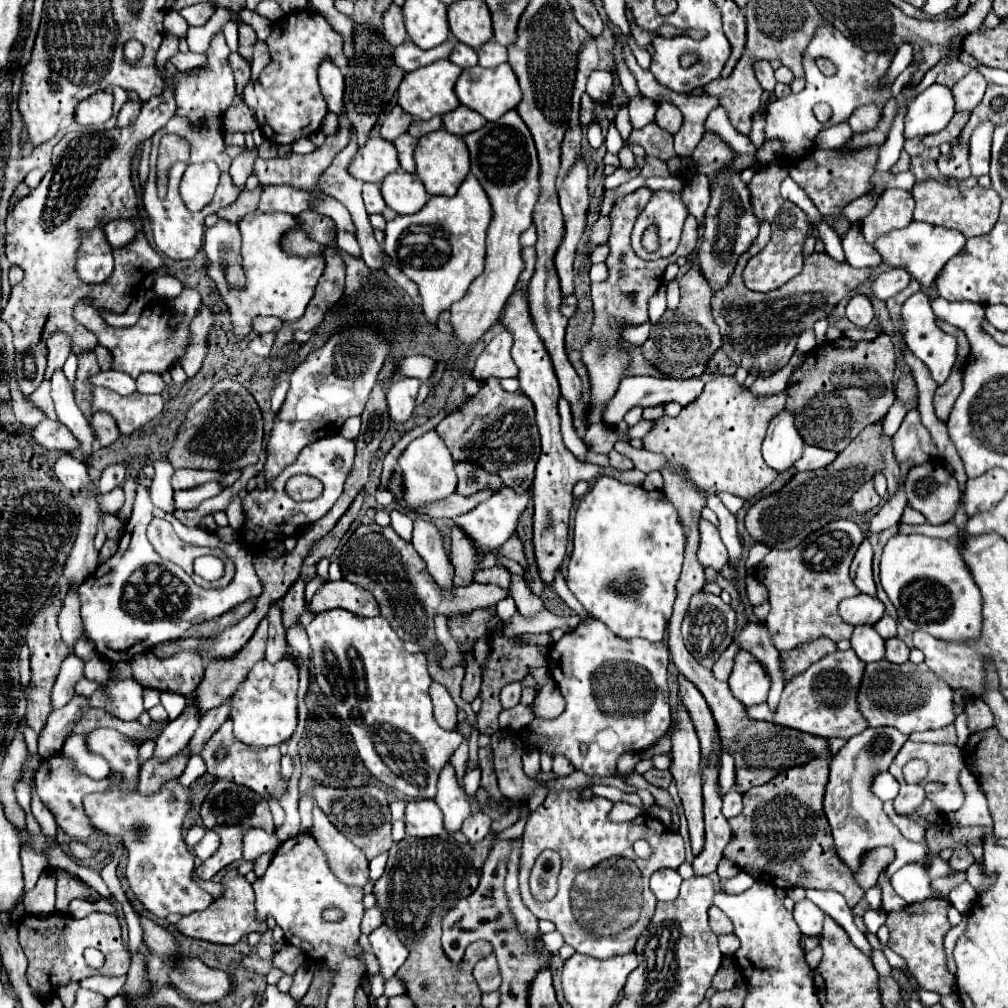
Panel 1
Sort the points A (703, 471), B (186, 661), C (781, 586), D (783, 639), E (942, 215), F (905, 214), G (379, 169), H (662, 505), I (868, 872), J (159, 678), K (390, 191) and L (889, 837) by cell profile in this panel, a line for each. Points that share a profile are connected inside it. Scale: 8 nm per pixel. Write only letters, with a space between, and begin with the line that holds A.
A
B J
C D
E
F
G
H
I
K
L

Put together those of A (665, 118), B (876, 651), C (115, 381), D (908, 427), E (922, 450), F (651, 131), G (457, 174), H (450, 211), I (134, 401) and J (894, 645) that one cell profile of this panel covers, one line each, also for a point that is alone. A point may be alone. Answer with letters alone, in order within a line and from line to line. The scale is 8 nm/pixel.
A
B
C
D E
F
G
H
I
J

